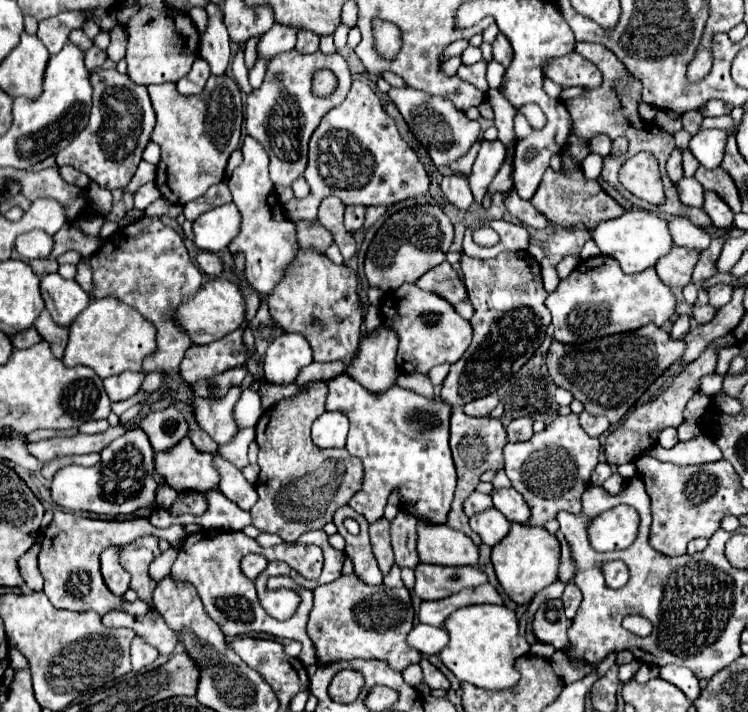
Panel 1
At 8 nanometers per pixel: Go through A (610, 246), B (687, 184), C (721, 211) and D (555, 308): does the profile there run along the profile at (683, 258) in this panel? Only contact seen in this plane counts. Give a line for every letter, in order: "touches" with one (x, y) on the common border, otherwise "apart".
A: touches (663, 256)
B: apart
C: apart
D: touches (661, 279)

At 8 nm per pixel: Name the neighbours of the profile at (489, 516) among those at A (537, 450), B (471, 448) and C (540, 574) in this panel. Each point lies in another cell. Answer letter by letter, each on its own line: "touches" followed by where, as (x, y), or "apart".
A: apart
B: touches (474, 530)
C: touches (504, 537)

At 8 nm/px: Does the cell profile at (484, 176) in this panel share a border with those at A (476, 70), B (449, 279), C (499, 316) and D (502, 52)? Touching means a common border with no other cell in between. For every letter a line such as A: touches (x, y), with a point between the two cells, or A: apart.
A: apart
B: apart
C: apart
D: apart

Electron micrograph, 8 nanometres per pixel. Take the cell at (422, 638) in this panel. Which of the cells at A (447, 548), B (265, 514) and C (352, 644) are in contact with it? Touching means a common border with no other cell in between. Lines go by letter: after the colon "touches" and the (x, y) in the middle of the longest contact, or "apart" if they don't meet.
A: apart
B: apart
C: touches (411, 645)

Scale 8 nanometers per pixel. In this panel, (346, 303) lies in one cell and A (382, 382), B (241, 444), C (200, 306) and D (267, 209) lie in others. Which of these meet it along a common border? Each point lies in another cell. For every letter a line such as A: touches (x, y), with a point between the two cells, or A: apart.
A: touches (356, 351)
B: apart
C: apart
D: touches (284, 273)

